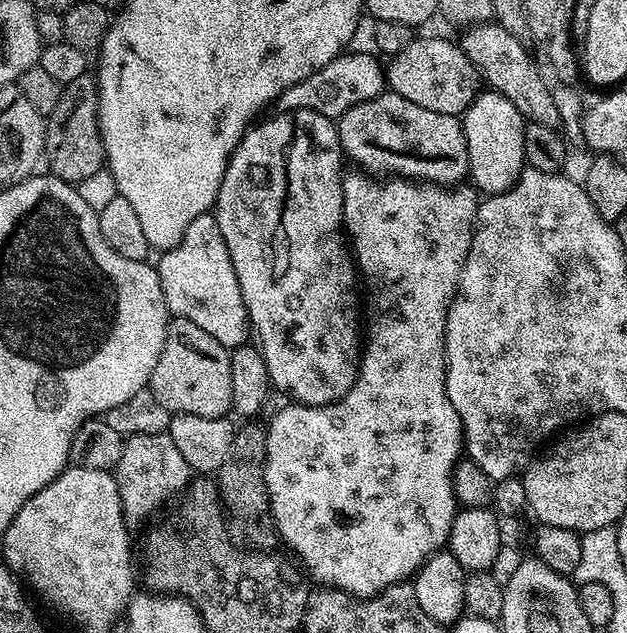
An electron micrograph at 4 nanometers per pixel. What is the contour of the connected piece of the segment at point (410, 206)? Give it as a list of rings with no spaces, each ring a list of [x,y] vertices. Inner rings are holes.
[[[368,172],[346,173],[343,184],[343,223],[344,233],[351,243],[351,254],[363,279],[363,290],[369,293],[363,306],[369,309],[369,331],[363,334],[361,365],[353,387],[337,402],[326,406],[303,406],[285,404],[281,411],[267,422],[265,435],[265,487],[269,493],[269,513],[277,525],[277,533],[282,543],[286,542],[301,557],[300,565],[304,573],[317,581],[321,588],[343,590],[357,598],[372,598],[388,586],[412,579],[417,569],[431,554],[437,553],[448,543],[451,524],[455,520],[459,503],[453,491],[453,470],[463,457],[465,433],[459,420],[459,412],[451,405],[445,383],[445,321],[457,281],[463,272],[467,252],[471,248],[473,228],[477,224],[479,194],[472,185],[435,186],[432,182],[414,182],[400,176],[389,176],[382,180]]]

